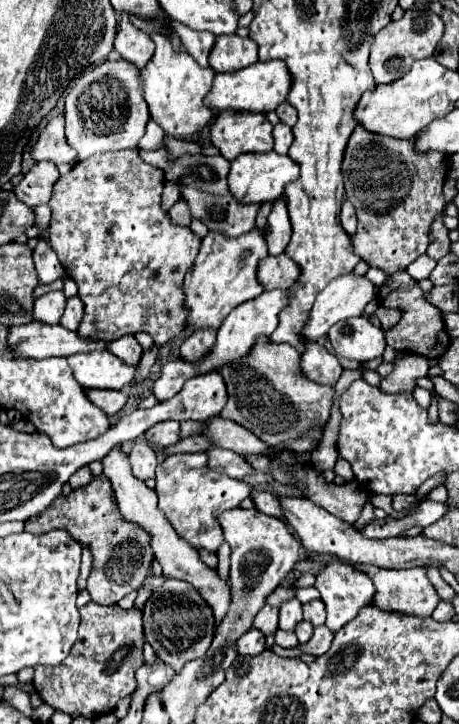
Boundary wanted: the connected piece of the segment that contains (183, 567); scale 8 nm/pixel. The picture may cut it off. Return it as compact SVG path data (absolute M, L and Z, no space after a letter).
M111 450L103 460L103 474L105 478L111 480L113 490L117 492L117 500L119 500L119 508L121 508L121 516L123 520L141 526L145 532L149 532L151 538L151 548L155 558L161 562L163 566L163 574L167 578L177 578L177 580L185 580L189 584L193 584L197 588L197 592L205 598L205 602L213 608L213 618L215 618L215 628L221 624L221 620L225 618L227 610L229 610L229 588L225 586L225 582L219 578L219 574L209 568L207 564L201 562L197 550L191 544L185 544L185 540L181 540L177 536L177 532L173 530L173 526L165 520L165 514L161 514L161 510L157 508L157 494L155 490L147 488L143 480L137 480L131 474L131 466L129 466L129 458L119 452L119 450Z

